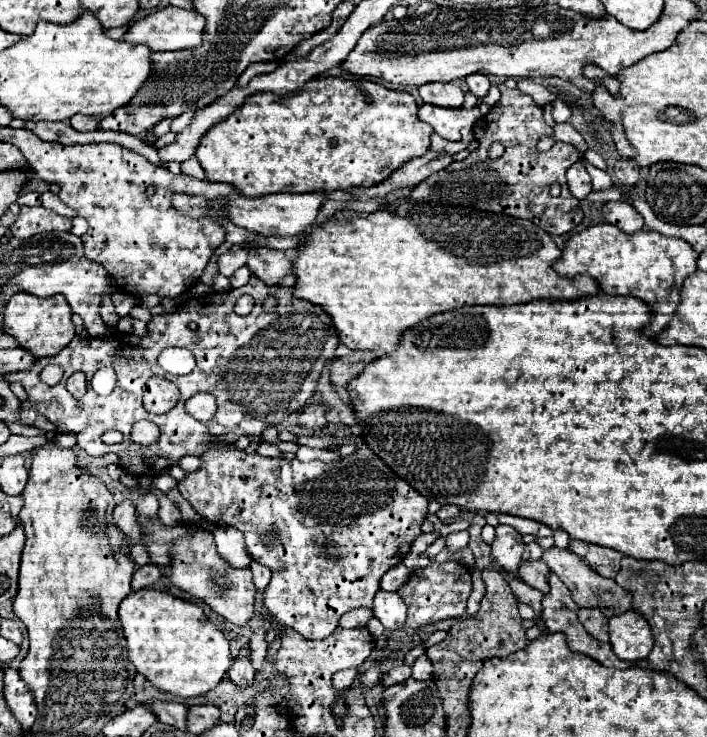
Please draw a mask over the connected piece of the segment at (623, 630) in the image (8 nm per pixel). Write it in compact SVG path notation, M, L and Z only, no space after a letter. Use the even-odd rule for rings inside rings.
M628 610L624 614L612 616L610 644L620 660L628 660L628 662L644 660L654 646L650 624L636 610Z

